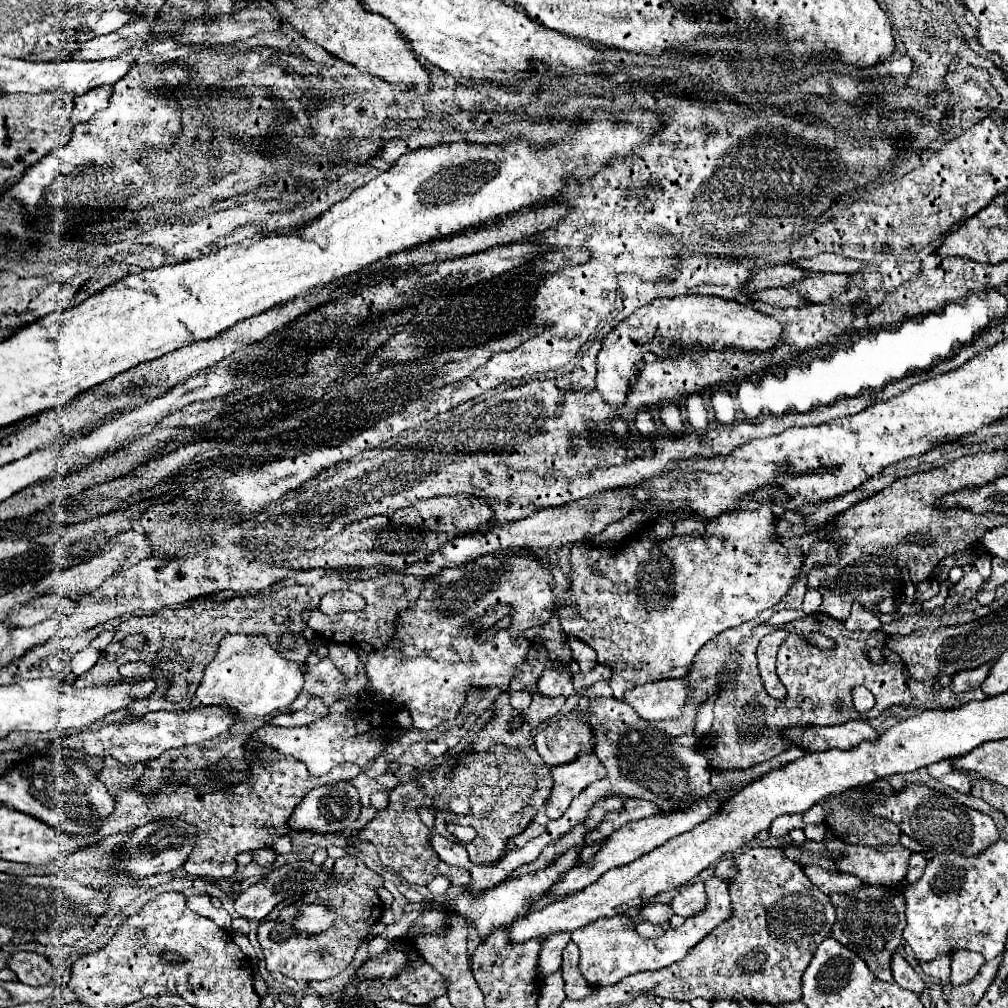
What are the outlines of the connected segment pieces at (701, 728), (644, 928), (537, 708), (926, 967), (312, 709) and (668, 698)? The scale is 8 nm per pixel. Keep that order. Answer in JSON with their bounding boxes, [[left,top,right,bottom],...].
[[694,694,718,736],[636,922,664,938],[522,696,566,732],[922,956,950,982],[272,696,328,726],[624,678,688,720]]

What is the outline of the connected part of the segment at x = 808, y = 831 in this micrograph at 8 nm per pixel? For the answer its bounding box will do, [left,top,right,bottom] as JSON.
[804,824,826,840]

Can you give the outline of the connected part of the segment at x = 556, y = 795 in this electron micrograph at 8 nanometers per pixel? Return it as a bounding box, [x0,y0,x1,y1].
[546,752,606,820]

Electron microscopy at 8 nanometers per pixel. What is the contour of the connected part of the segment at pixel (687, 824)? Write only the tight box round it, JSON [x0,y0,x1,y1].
[550,792,730,898]

